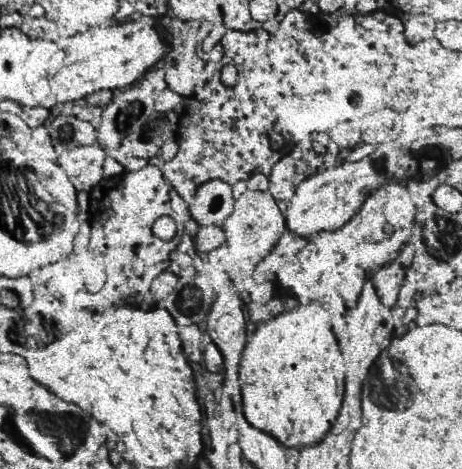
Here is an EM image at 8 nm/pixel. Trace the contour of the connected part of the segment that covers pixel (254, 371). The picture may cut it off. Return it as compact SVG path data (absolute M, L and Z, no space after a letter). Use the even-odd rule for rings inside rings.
M308 302L308 304L300 304L296 306L294 310L286 310L270 320L264 320L264 322L256 322L256 330L252 332L248 344L246 344L246 350L242 354L242 362L240 362L240 388L242 388L242 414L244 418L256 426L256 420L290 420L288 422L288 428L284 434L280 434L278 438L282 440L284 446L306 446L306 444L314 444L316 440L320 440L326 430L332 426L332 422L336 420L338 416L338 410L340 410L340 404L342 404L342 394L344 394L344 378L346 378L346 370L344 370L344 356L342 356L342 350L338 346L338 338L334 334L334 326L332 326L332 320L330 320L330 314L326 310L326 306L322 302Z

